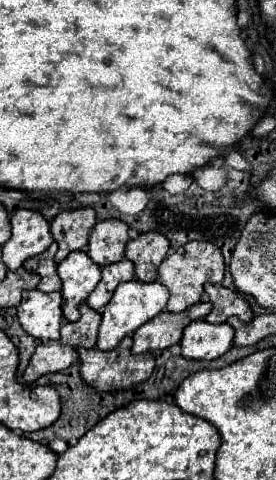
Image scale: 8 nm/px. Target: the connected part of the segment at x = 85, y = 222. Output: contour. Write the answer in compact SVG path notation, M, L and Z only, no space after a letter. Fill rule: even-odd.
M92 207L60 211L52 221L52 235L60 249L54 261L60 263L70 251L84 249L88 245L88 233L96 223L96 211Z

